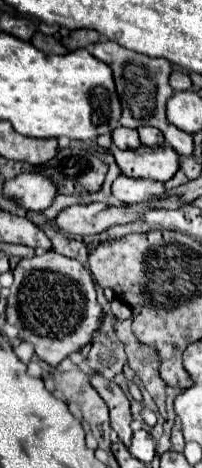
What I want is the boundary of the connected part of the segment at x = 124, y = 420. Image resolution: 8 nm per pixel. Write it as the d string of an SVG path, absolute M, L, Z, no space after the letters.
M94 374L90 378L92 386L98 390L98 394L104 398L104 402L110 408L110 426L116 430L118 438L128 446L132 440L132 414L130 414L130 402L122 388L110 380L106 380L100 374Z

